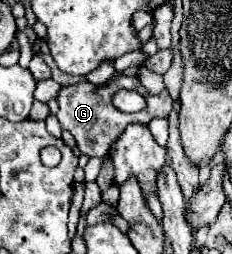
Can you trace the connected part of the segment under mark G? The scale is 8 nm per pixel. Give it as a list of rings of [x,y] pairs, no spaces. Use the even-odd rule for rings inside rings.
[[[116,75],[104,85],[92,85],[92,83],[84,81],[84,83],[62,87],[56,101],[58,101],[58,107],[60,107],[58,109],[58,121],[60,121],[62,129],[70,131],[76,137],[78,149],[86,157],[104,157],[108,153],[110,145],[114,143],[114,135],[120,135],[128,123],[146,125],[154,117],[168,117],[170,111],[172,111],[172,103],[174,103],[166,89],[160,95],[152,95],[142,87],[138,77],[126,77],[126,75]],[[118,89],[130,89],[130,91],[138,91],[140,95],[144,95],[146,101],[148,101],[146,109],[142,109],[140,113],[122,113],[122,111],[118,111],[112,105],[112,95]]]

